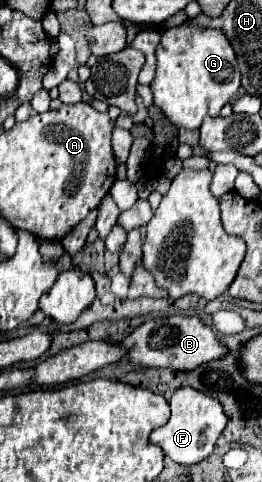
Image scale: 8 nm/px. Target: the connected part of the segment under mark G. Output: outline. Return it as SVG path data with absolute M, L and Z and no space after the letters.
M192 24L168 28L162 32L156 58L156 76L150 84L154 102L178 128L200 128L202 118L218 116L220 108L230 102L240 88L240 70L234 50L220 30L198 28Z

